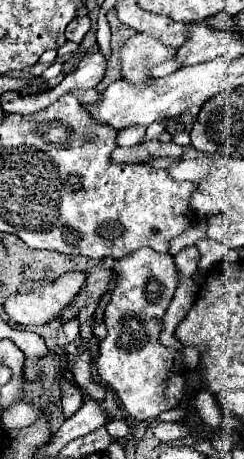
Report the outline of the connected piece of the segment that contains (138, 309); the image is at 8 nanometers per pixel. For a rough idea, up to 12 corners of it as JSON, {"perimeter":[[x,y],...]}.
{"perimeter":[[172,255],[114,263],[98,375],[128,415],[178,407],[186,365],[160,343]]}

